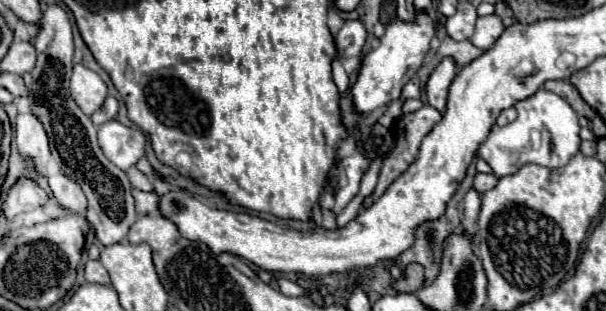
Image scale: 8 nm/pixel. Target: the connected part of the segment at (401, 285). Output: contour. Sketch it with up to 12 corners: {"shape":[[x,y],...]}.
{"shape":[[411,263],[395,283],[399,293],[415,293],[425,283],[423,265]]}

